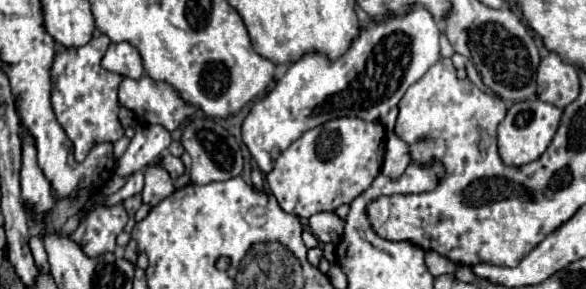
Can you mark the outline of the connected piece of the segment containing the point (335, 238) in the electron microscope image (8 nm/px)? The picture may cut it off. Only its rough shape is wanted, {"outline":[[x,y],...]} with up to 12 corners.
{"outline":[[315,213],[311,233],[321,243],[339,243],[345,221],[335,213]]}

